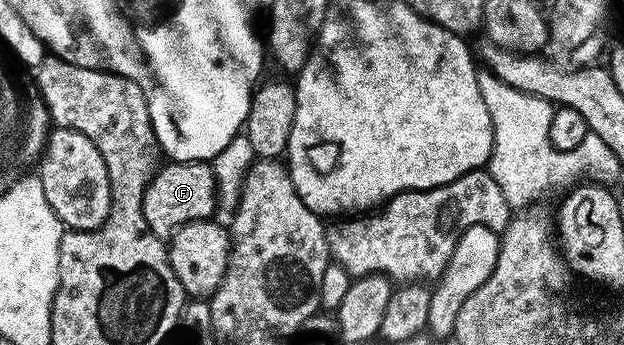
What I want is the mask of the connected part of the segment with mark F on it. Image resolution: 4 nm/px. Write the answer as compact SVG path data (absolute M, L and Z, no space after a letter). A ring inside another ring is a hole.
M169 162L158 167L141 198L141 213L156 236L168 238L179 226L192 220L208 220L219 204L217 179L205 162Z

